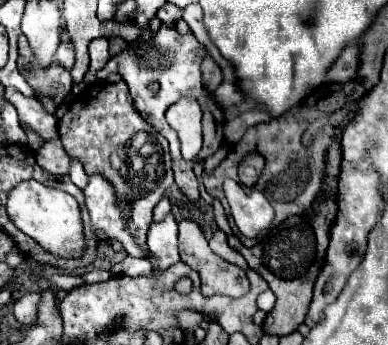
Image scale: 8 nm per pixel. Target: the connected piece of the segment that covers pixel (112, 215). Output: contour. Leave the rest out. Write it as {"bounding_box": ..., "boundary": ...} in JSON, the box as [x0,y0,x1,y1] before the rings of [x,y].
{"bounding_box":[83,174,151,258],"boundary":[[[97,174],[91,176],[83,194],[85,194],[85,204],[87,204],[87,210],[91,216],[95,242],[101,242],[99,232],[103,232],[107,238],[121,242],[129,256],[151,258],[149,252],[141,254],[141,250],[137,248],[129,230],[125,230],[125,224],[121,220],[121,212],[117,210],[117,204],[115,204],[117,198],[113,194],[113,186],[109,186],[109,182],[105,182],[105,178],[99,178]]]}

